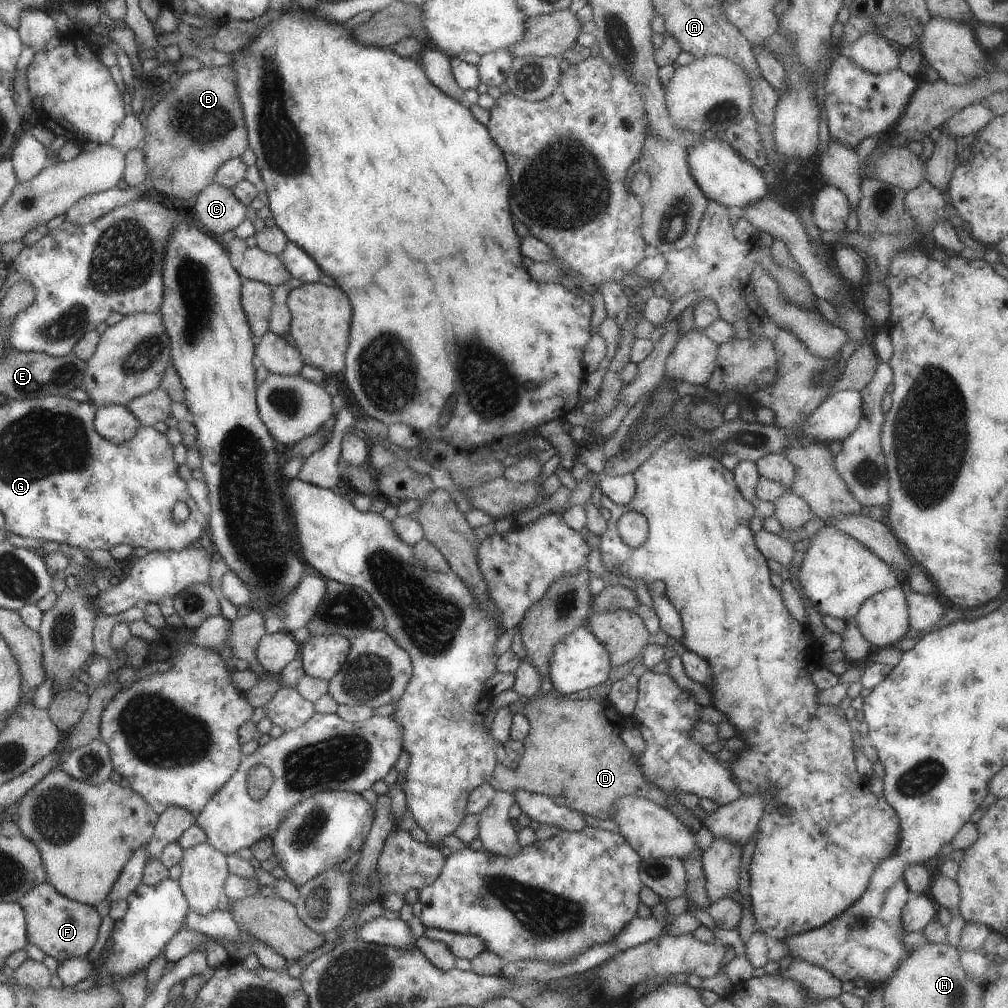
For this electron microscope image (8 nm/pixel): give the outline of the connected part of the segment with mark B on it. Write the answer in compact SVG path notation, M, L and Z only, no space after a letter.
M222 65L187 71L181 75L171 84L171 88L161 92L157 103L146 115L144 137L137 147L143 148L146 179L157 192L181 200L194 197L212 182L211 177L222 162L241 157L245 148L248 148L234 70L229 65Z

